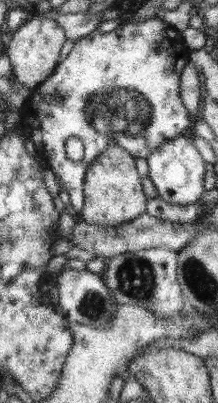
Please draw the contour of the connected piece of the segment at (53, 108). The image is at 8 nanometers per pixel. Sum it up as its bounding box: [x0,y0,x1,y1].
[22,17,192,212]

